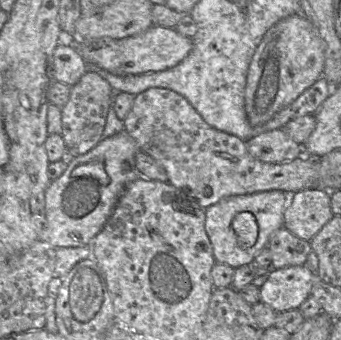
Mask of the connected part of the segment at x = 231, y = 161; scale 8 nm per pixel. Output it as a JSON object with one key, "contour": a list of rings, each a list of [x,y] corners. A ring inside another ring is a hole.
{"contour":[[[151,88],[138,94],[124,120],[124,130],[134,139],[140,151],[155,159],[164,168],[168,175],[167,182],[184,190],[184,195],[178,195],[182,201],[193,197],[204,210],[223,198],[235,195],[279,190],[291,196],[301,190],[317,188],[319,159],[302,155],[278,164],[261,162],[250,155],[245,141],[207,124],[183,96],[169,89]]]}

